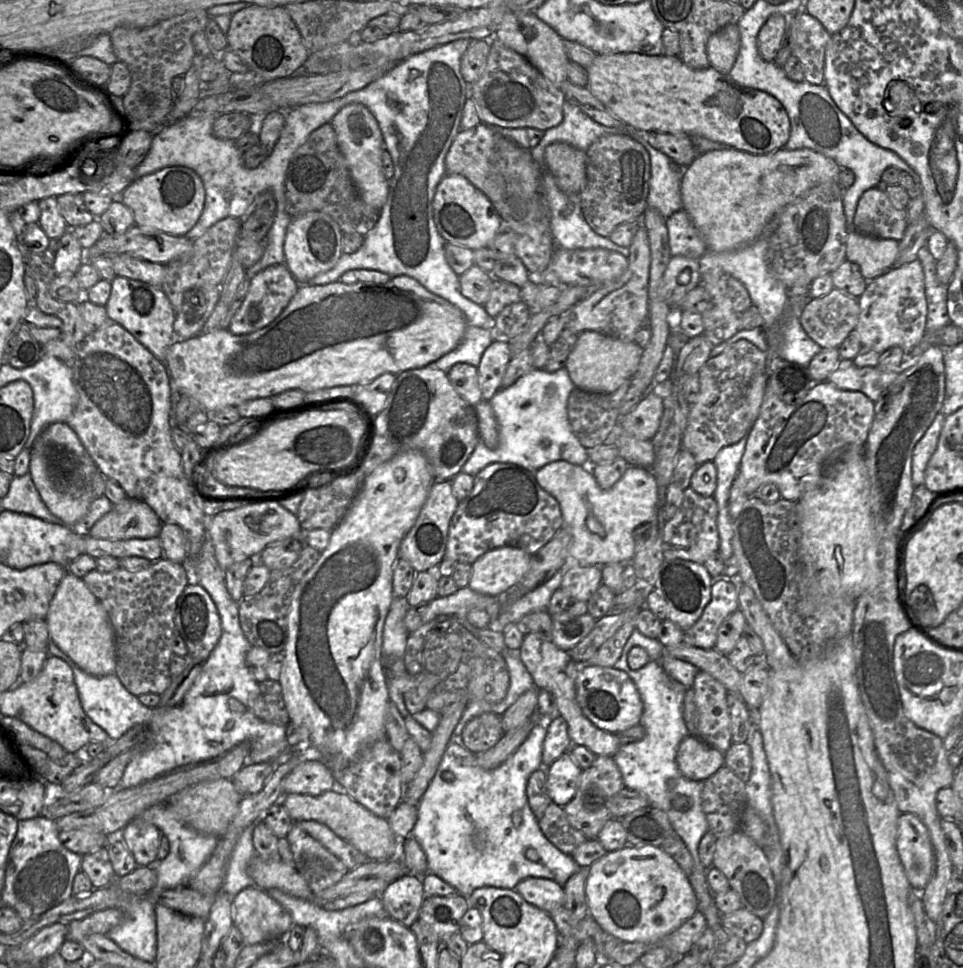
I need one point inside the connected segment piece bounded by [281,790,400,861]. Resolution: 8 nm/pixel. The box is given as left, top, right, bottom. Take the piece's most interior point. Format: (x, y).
(370, 834)

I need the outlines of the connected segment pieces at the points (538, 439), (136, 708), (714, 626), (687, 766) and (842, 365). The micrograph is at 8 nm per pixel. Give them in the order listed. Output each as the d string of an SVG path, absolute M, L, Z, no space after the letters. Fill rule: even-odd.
M533 368L510 387L499 389L489 400L499 426L499 446L491 450L482 440L479 440L461 471L475 477L485 467L496 462L512 463L530 471L537 471L544 465L558 460L564 460L579 466L587 466L591 469L592 465L589 465L588 450L575 436L568 420L567 402L569 394L574 388L575 385L570 379L566 368L559 369L556 372ZM549 386L555 388L555 394L550 398L546 395L546 389Z
M187 548L187 559L182 565L187 572L188 584L200 584L210 594L221 618L222 634L208 659L202 663L198 677L192 687L184 694L179 705L159 705L155 708L146 707L140 702L138 696L131 694L124 687L116 674L93 676L84 672L53 640L49 639L49 655L63 659L71 666L80 703L84 712L94 723L107 732L111 740L118 740L128 730L135 726L146 727L146 742L134 750L134 755L126 766L117 789L135 787L145 781L168 773L177 767L215 758L246 740L249 740L252 743L252 750L248 755L246 764L270 762L279 755L283 755L281 754L282 751L289 748L286 741L287 726L267 723L254 714L253 708L260 692L260 683L255 680L246 665L246 653L252 645L246 638L240 625L238 610L239 602L236 602L231 598L227 588L226 590L223 590L221 584L215 585L214 582L211 581L211 574L207 574L205 578L201 577L201 574L199 574L196 568L197 565L195 565L195 561L197 560L191 560L188 556Z
M714 579L711 600L696 623L684 631L683 642L702 649L714 648L721 623L738 609L739 601L735 584L729 580Z
M691 734L679 744L676 763L684 777L696 781L706 780L725 765L723 753Z
M841 359L827 381L841 390L860 391L876 403L898 375L898 372L885 372L877 367L858 367L853 360Z

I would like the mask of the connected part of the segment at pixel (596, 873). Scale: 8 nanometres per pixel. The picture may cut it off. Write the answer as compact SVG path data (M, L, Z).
M631 846L607 852L589 867L589 913L622 941L657 943L698 910L694 889L679 864L660 846Z

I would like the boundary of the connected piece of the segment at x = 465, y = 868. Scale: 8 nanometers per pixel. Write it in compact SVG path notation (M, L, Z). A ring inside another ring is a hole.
M537 723L527 739L519 746L519 748L502 765L493 770L485 770L480 767L477 763L477 757L473 752L465 748L459 740L452 740L445 749L437 771L417 806L417 820L412 830L411 836L416 839L426 854L429 872L437 875L445 882L449 883L459 894L465 896L467 899L477 888L491 886L503 889L515 889L520 881L528 877L553 879L561 886L564 886L568 879L581 868L571 857L571 855L567 855L560 851L546 838L539 827L538 820L528 803L526 794L527 782L530 775L542 767L542 752L546 734L546 724ZM529 848L535 849L537 851L539 855L539 861L531 861L525 857L525 852Z

